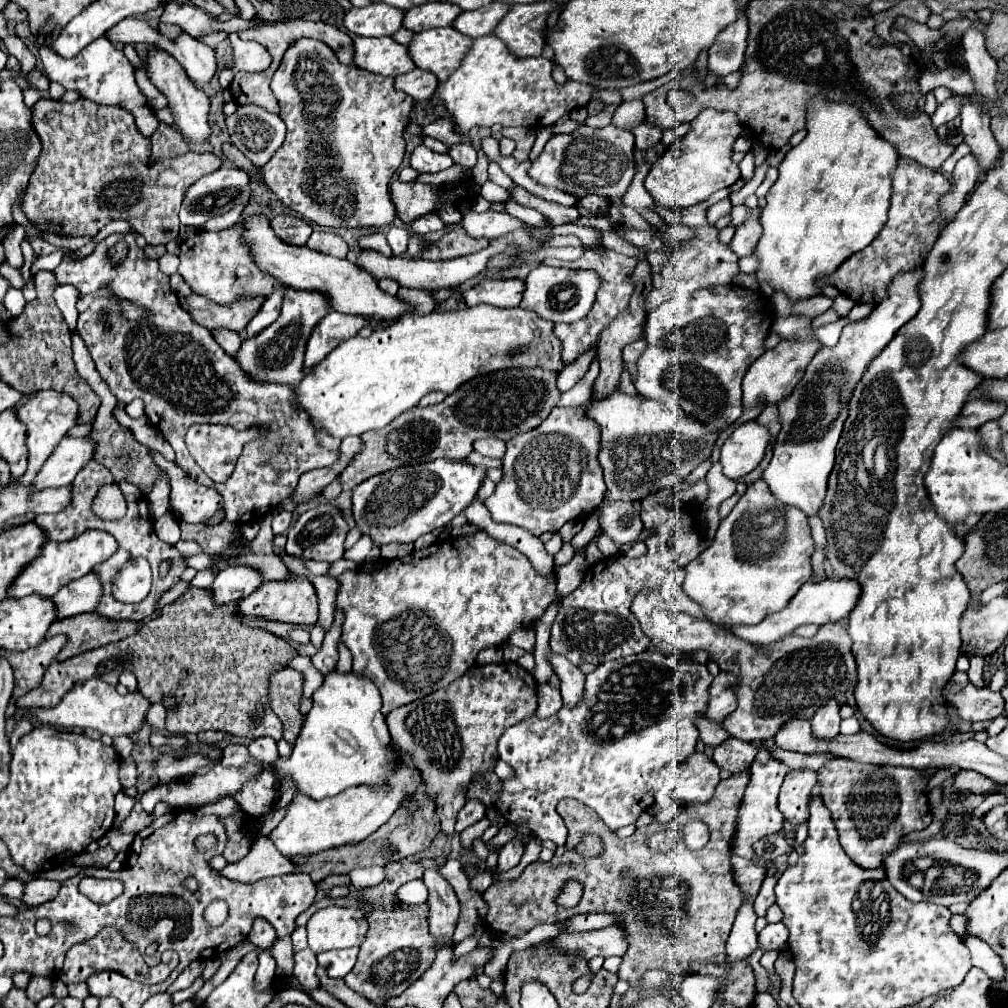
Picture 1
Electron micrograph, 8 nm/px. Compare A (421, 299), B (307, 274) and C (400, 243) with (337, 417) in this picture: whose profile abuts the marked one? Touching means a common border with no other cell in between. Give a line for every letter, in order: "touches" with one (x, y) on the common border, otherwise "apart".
A: touches (426, 313)
B: touches (402, 315)
C: apart

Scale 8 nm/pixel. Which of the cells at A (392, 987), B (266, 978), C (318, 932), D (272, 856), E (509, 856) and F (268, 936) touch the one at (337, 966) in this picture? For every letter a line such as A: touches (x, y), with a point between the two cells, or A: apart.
A: touches (354, 965)
B: apart
C: touches (337, 948)
D: apart
E: apart
F: apart

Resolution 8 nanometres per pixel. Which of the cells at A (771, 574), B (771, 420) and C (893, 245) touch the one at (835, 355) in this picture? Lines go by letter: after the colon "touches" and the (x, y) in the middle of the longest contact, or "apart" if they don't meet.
A: touches (781, 501)
B: touches (780, 423)
C: touches (892, 279)

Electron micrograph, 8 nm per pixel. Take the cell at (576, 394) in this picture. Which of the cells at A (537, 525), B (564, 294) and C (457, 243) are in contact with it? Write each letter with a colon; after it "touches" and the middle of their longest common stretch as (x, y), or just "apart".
A: touches (568, 407)
B: apart
C: apart

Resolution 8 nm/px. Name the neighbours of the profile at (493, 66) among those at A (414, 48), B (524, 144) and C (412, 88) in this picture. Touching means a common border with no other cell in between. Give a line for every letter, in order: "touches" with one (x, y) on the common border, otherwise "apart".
A: touches (458, 63)
B: touches (521, 126)
C: touches (434, 91)

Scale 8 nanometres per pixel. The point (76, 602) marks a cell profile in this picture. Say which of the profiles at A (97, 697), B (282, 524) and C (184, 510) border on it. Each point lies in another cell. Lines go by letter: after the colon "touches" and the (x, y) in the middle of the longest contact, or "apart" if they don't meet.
A: apart
B: apart
C: apart

